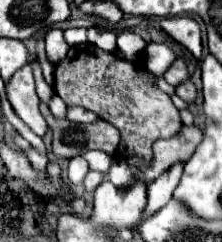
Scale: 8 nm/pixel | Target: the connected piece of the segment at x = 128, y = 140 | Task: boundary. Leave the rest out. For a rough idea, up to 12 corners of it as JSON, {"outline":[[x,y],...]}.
{"outline":[[93,43],[55,93],[121,133],[115,159],[153,161],[183,123],[153,77]]}

